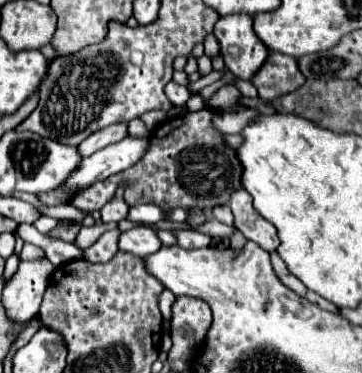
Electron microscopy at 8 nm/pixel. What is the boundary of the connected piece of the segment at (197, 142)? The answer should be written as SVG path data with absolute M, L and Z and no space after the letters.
M202 108L198 112L166 120L158 130L154 130L148 150L138 164L110 176L106 182L98 182L98 186L92 186L86 194L78 194L72 204L88 212L100 210L116 194L120 184L126 184L124 200L128 206L148 202L158 204L164 210L176 206L202 206L204 210L212 210L218 204L228 204L230 194L240 188L242 166L238 166L234 150L224 144L222 134L210 126L210 118L212 110Z

